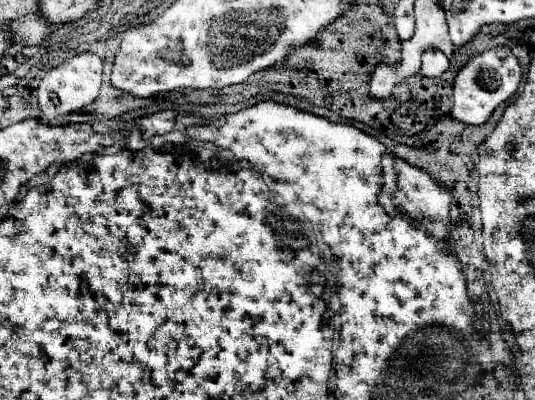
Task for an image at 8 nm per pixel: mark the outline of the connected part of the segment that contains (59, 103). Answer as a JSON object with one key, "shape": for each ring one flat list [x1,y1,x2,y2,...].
{"shape":[[93,53,75,55,73,59,51,69,39,81,39,87,37,87,37,103,39,103,39,109,43,111,43,119,53,121,59,115,69,115,91,105,99,95,101,75,103,75,103,65,99,63,99,57]]}

